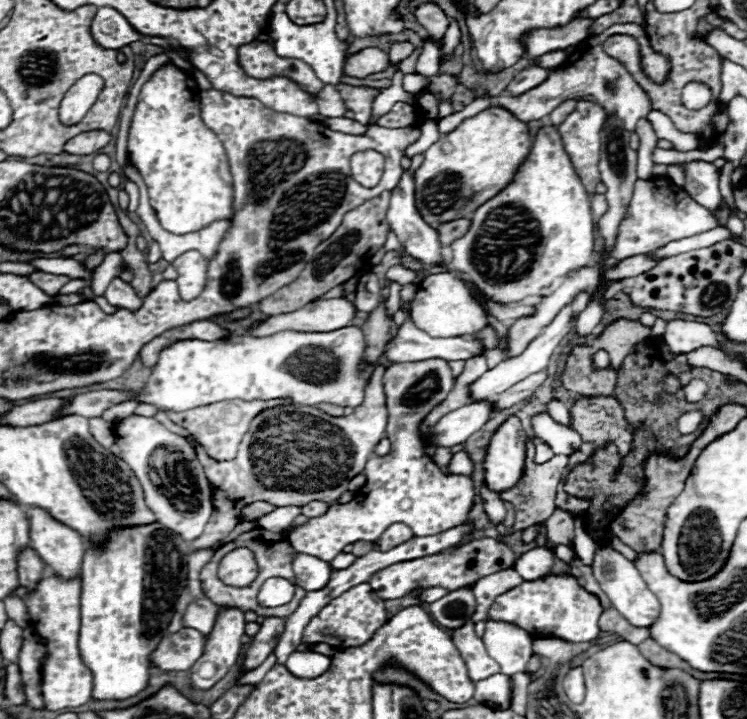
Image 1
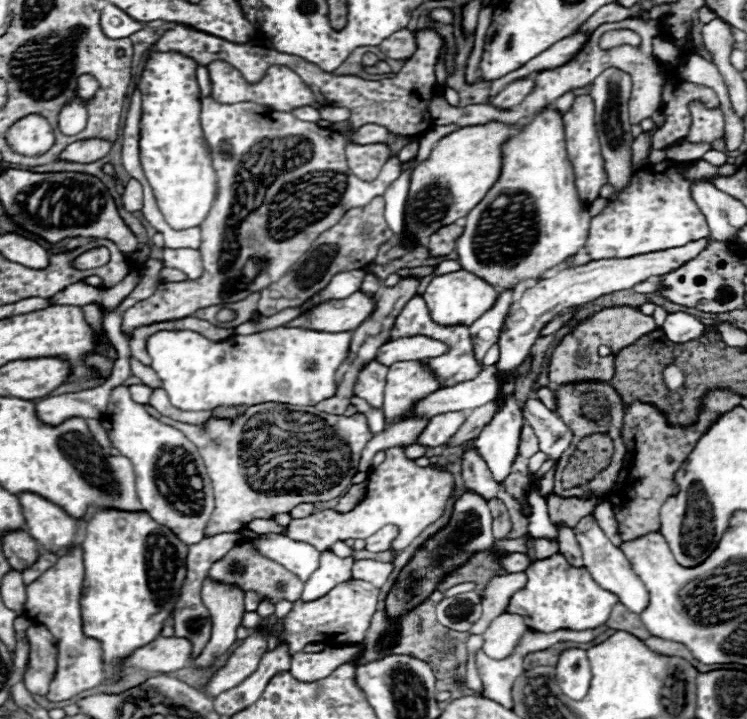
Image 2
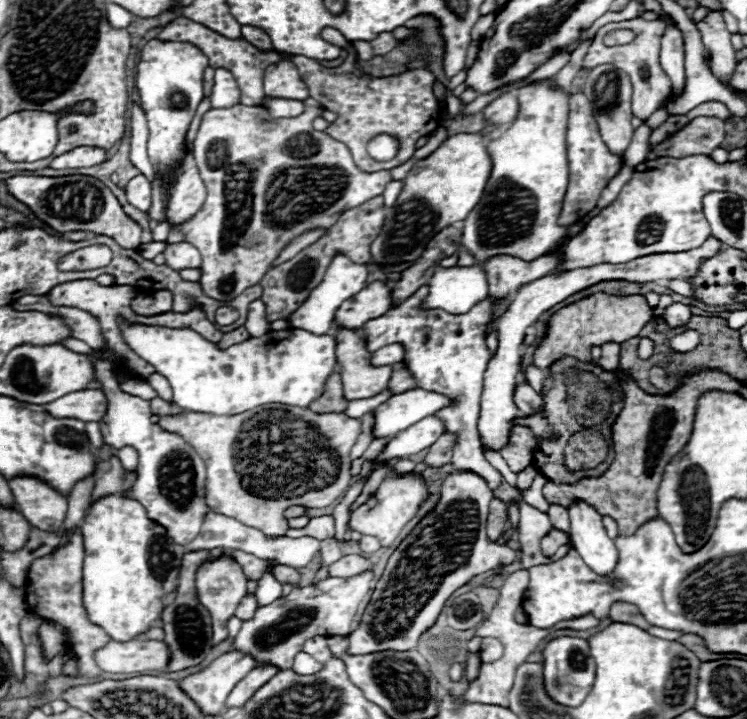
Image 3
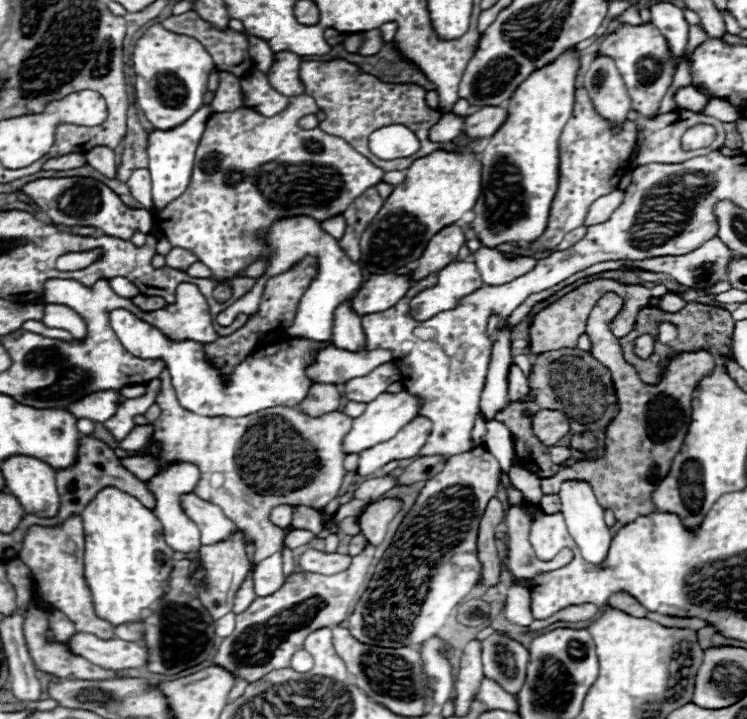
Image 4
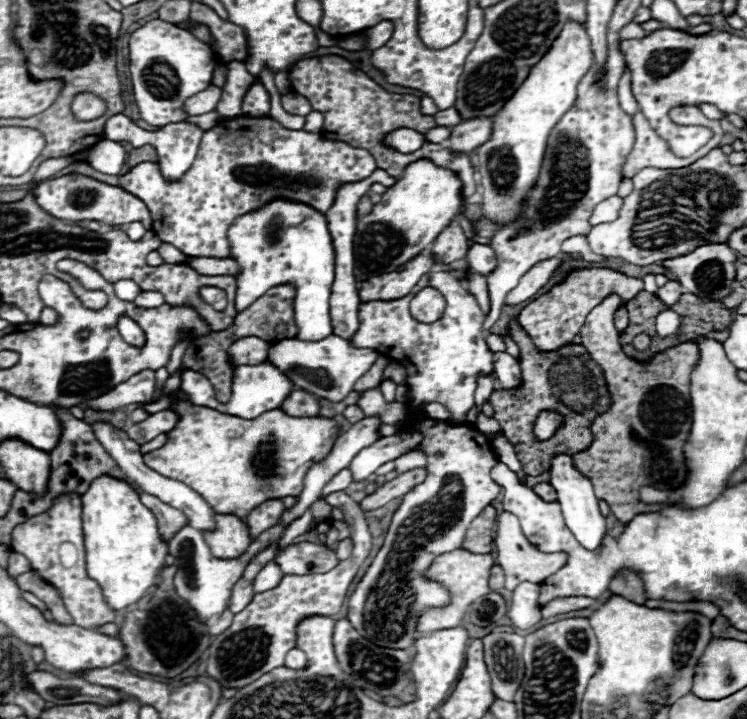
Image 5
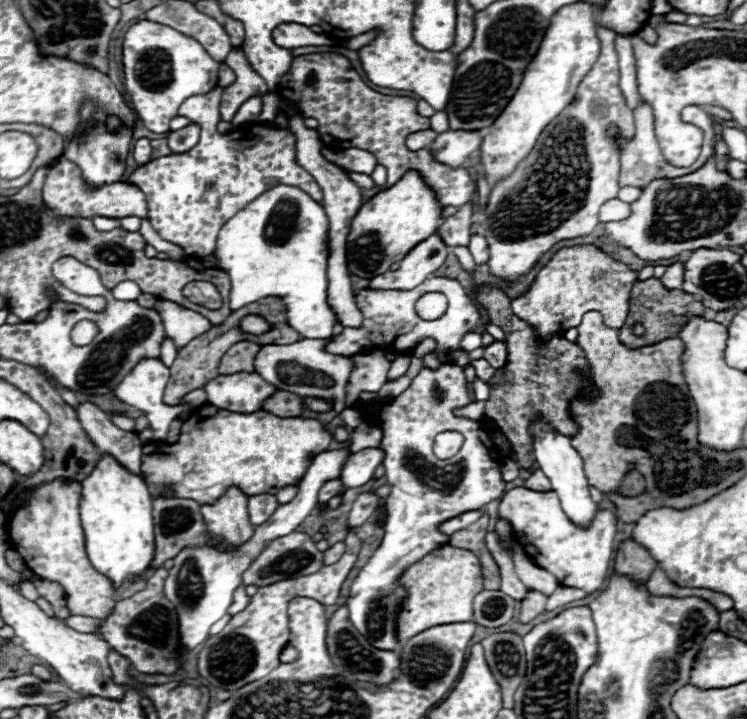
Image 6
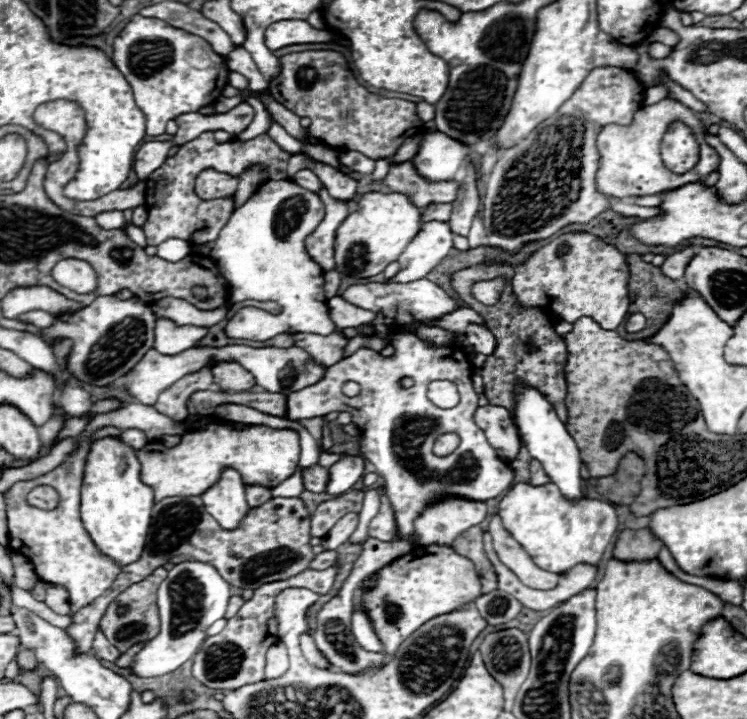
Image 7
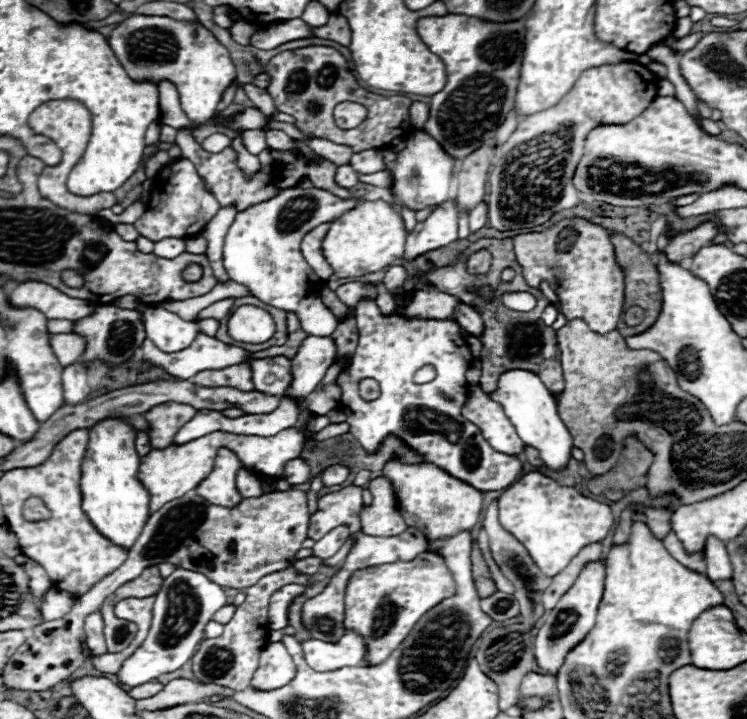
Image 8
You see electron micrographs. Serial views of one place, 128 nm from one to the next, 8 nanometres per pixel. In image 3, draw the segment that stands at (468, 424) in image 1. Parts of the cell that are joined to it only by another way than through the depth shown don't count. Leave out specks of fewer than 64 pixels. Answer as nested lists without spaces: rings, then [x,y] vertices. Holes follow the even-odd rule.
[[[424,418],[416,422],[416,426],[410,426],[408,430],[402,430],[396,438],[392,438],[378,460],[386,462],[392,458],[408,458],[420,450],[426,450],[444,434],[444,430],[446,426],[444,422],[440,422],[440,418]]]

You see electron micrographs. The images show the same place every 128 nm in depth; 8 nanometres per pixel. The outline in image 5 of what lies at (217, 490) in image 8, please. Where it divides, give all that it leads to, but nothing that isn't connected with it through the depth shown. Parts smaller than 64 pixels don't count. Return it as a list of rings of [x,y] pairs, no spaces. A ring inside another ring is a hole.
[[[216,514],[216,530],[204,532],[204,540],[216,558],[240,558],[248,550],[250,532],[236,516]]]

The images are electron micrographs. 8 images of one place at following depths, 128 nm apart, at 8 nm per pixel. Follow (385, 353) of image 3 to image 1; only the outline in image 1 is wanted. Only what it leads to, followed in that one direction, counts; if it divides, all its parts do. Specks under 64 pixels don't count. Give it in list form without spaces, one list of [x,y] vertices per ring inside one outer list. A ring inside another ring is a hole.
[[[404,320],[398,334],[388,342],[386,356],[390,362],[420,362],[428,358],[444,360],[470,360],[484,354],[484,344],[476,338],[432,338],[422,330],[416,330],[412,320]]]

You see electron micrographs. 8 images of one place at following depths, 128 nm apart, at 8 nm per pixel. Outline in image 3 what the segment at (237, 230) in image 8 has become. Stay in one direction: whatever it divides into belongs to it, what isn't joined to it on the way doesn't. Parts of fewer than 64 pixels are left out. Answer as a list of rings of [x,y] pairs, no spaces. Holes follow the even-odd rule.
[[[336,256],[324,276],[324,280],[320,282],[320,286],[316,286],[316,290],[312,290],[312,294],[306,298],[306,302],[298,308],[289,317],[289,325],[291,328],[302,328],[308,330],[312,334],[326,334],[332,328],[334,322],[334,312],[338,310],[338,306],[352,298],[354,294],[358,294],[364,286],[366,286],[366,278],[368,278],[368,270],[366,266],[354,264],[352,260],[348,260],[346,256]],[[256,300],[248,306],[248,320],[246,320],[244,328],[250,332],[251,337],[262,336],[270,331],[270,323],[264,316],[264,304],[260,300]],[[222,306],[218,312],[216,312],[216,324],[224,326],[224,324],[232,324],[234,320],[238,318],[238,312],[230,306]]]

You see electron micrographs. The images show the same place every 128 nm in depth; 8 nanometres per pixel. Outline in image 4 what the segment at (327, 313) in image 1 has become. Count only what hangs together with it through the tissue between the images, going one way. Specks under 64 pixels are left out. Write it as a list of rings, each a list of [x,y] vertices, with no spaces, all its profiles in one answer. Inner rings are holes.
[[[370,276],[368,282],[362,284],[358,294],[352,298],[352,310],[358,316],[384,312],[392,308],[410,288],[410,276]]]

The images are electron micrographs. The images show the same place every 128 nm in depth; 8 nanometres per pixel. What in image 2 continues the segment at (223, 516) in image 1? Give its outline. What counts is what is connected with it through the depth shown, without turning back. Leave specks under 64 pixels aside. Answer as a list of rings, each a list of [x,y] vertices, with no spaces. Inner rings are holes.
[[[370,362],[360,372],[360,376],[354,384],[354,394],[364,398],[372,408],[382,408],[386,374],[388,374],[388,366],[380,366],[378,362]],[[260,404],[250,406],[246,414],[230,426],[224,420],[212,420],[206,430],[196,426],[176,422],[172,418],[161,416],[160,422],[178,428],[186,434],[188,440],[196,444],[204,466],[214,486],[216,508],[210,516],[210,522],[204,530],[204,536],[216,536],[222,532],[238,532],[254,518],[272,518],[276,512],[290,512],[302,502],[328,502],[342,496],[352,486],[352,476],[358,472],[360,454],[374,434],[368,428],[364,414],[352,417],[320,414],[314,406],[284,406],[284,404]]]

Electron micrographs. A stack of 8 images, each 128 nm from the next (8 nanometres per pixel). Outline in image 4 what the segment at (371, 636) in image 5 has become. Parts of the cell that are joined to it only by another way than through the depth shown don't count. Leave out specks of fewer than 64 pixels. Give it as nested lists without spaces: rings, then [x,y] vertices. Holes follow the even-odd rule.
[[[476,446],[472,452],[448,458],[444,470],[426,482],[414,508],[404,516],[400,528],[396,530],[394,542],[376,566],[376,572],[368,582],[368,590],[362,594],[354,614],[350,616],[348,630],[358,642],[380,648],[404,648],[414,644],[422,646],[444,626],[450,610],[476,586],[482,576],[482,562],[478,560],[476,542],[478,526],[490,498],[496,496],[498,484],[498,460],[480,446]]]

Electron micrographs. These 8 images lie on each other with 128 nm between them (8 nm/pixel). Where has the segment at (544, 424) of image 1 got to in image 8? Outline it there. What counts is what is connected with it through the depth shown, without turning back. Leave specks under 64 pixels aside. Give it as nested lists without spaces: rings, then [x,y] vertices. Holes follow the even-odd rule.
[[[460,304],[458,306],[458,310],[456,310],[456,318],[458,318],[458,324],[466,330],[466,332],[470,332],[472,336],[476,336],[476,338],[480,338],[482,336],[482,318],[470,308],[470,306],[466,306],[466,304]]]

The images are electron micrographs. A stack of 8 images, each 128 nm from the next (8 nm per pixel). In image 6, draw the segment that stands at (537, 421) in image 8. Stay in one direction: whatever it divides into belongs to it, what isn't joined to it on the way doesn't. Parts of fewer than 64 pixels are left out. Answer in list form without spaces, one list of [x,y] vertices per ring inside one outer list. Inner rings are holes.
[[[540,422],[534,424],[534,432],[536,432],[534,456],[536,456],[538,468],[552,482],[552,490],[558,494],[562,510],[572,520],[572,524],[580,526],[580,528],[588,528],[588,524],[592,524],[592,520],[598,512],[598,506],[594,504],[594,500],[590,496],[590,484],[588,484],[586,474],[584,474],[584,464],[582,464],[580,454],[574,450],[574,446],[570,444],[570,440],[566,436],[552,432],[552,428],[548,428]]]

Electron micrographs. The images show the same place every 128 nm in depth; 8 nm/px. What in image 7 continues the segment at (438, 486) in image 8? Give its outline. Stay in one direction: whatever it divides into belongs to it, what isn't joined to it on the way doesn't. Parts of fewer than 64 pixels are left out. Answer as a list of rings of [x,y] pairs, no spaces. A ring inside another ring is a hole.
[[[446,500],[436,506],[430,506],[416,518],[416,532],[422,538],[424,546],[446,544],[450,546],[456,536],[460,536],[470,526],[480,524],[486,518],[484,502],[470,500]]]

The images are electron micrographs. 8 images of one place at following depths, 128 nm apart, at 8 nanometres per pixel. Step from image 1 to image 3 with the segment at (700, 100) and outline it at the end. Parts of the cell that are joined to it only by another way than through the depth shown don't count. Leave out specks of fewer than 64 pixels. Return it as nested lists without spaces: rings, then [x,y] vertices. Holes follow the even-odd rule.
[[[694,118],[676,136],[656,146],[658,156],[684,158],[692,154],[710,154],[724,140],[724,120],[720,118]]]

